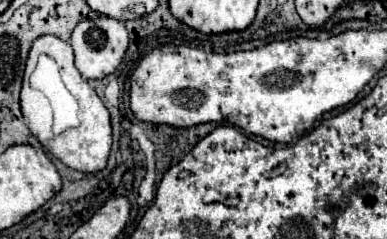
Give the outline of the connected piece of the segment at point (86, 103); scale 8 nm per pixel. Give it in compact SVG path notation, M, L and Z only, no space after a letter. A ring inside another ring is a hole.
M42 35L42 37L38 37L38 39L34 41L32 49L30 49L30 55L28 55L26 65L28 65L28 71L26 71L24 85L22 85L22 93L20 93L20 105L22 105L24 123L26 123L26 127L30 129L30 133L46 147L46 151L50 151L54 157L58 157L58 159L60 159L64 165L68 165L70 169L76 169L76 171L82 171L82 173L96 173L96 171L102 171L102 169L106 167L106 161L108 161L108 155L110 155L110 149L112 149L110 113L108 113L108 109L104 107L102 99L96 95L96 91L88 85L88 81L86 81L86 79L80 75L80 71L76 69L76 65L74 65L74 51L72 51L70 43L66 43L66 41L62 41L62 39L54 37L54 35ZM40 53L46 53L48 57L52 57L52 59L60 65L62 81L68 85L68 91L70 91L72 95L76 95L76 99L78 99L78 103L80 103L80 125L74 127L74 129L66 129L66 131L60 133L60 135L54 135L54 131L52 131L52 117L50 117L50 115L42 115L42 109L38 109L38 99L34 99L34 89L30 89L30 85L28 85L28 81L26 81L30 69L32 69L32 67L36 65L36 61L38 61L38 55L40 55Z

